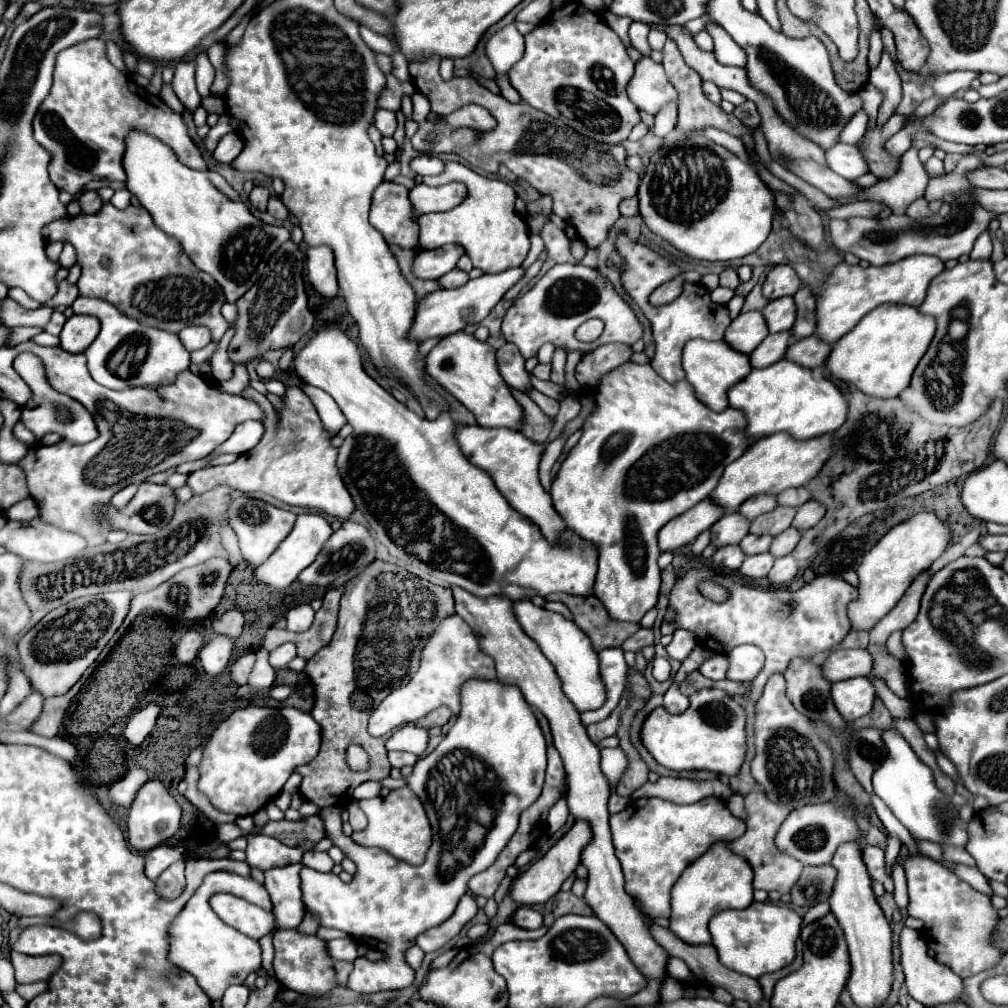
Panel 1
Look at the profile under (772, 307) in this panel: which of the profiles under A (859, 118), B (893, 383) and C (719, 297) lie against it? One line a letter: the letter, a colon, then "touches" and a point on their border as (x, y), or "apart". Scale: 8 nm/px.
A: apart
B: apart
C: apart

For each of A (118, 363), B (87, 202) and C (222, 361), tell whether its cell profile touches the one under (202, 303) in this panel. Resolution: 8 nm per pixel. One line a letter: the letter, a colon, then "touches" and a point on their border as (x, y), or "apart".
A: touches (125, 314)
B: touches (93, 212)
C: touches (224, 333)

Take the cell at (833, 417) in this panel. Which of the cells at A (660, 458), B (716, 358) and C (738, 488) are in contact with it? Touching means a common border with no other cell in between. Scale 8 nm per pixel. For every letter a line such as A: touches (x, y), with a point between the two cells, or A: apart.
A: touches (746, 421)
B: touches (735, 384)
C: touches (793, 436)

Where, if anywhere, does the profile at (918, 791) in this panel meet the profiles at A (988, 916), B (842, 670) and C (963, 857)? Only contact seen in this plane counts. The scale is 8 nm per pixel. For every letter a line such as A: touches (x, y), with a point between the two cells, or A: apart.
A: touches (894, 815)
B: apart
C: touches (953, 846)

